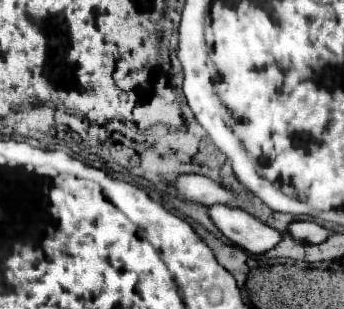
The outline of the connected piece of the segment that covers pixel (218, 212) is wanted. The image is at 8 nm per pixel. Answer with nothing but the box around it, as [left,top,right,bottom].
[209,204,281,254]

